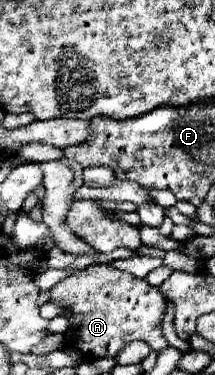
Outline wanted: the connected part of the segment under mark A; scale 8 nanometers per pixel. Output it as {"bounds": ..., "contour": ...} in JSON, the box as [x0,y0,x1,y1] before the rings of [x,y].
{"bounds":[50,263,168,357],"contour":[[[108,263],[88,265],[82,271],[72,271],[64,281],[52,287],[50,301],[62,305],[60,315],[70,321],[66,345],[72,347],[74,339],[74,347],[84,355],[114,357],[126,343],[134,339],[146,341],[154,351],[168,345],[160,327],[166,309],[166,299],[162,293],[156,287],[150,287],[146,279],[118,271]]]}

